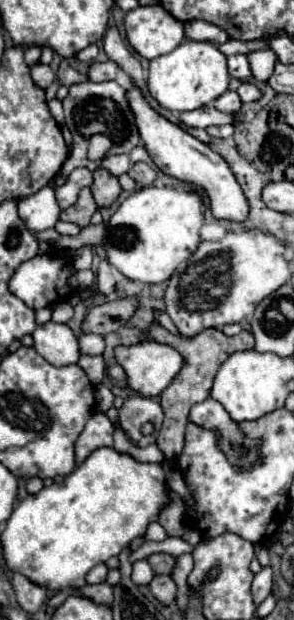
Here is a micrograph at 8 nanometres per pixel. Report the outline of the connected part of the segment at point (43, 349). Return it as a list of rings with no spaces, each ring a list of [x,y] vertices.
[[[53,321],[37,325],[37,329],[33,331],[33,347],[55,367],[77,363],[77,359],[81,357],[73,331],[67,325]]]

